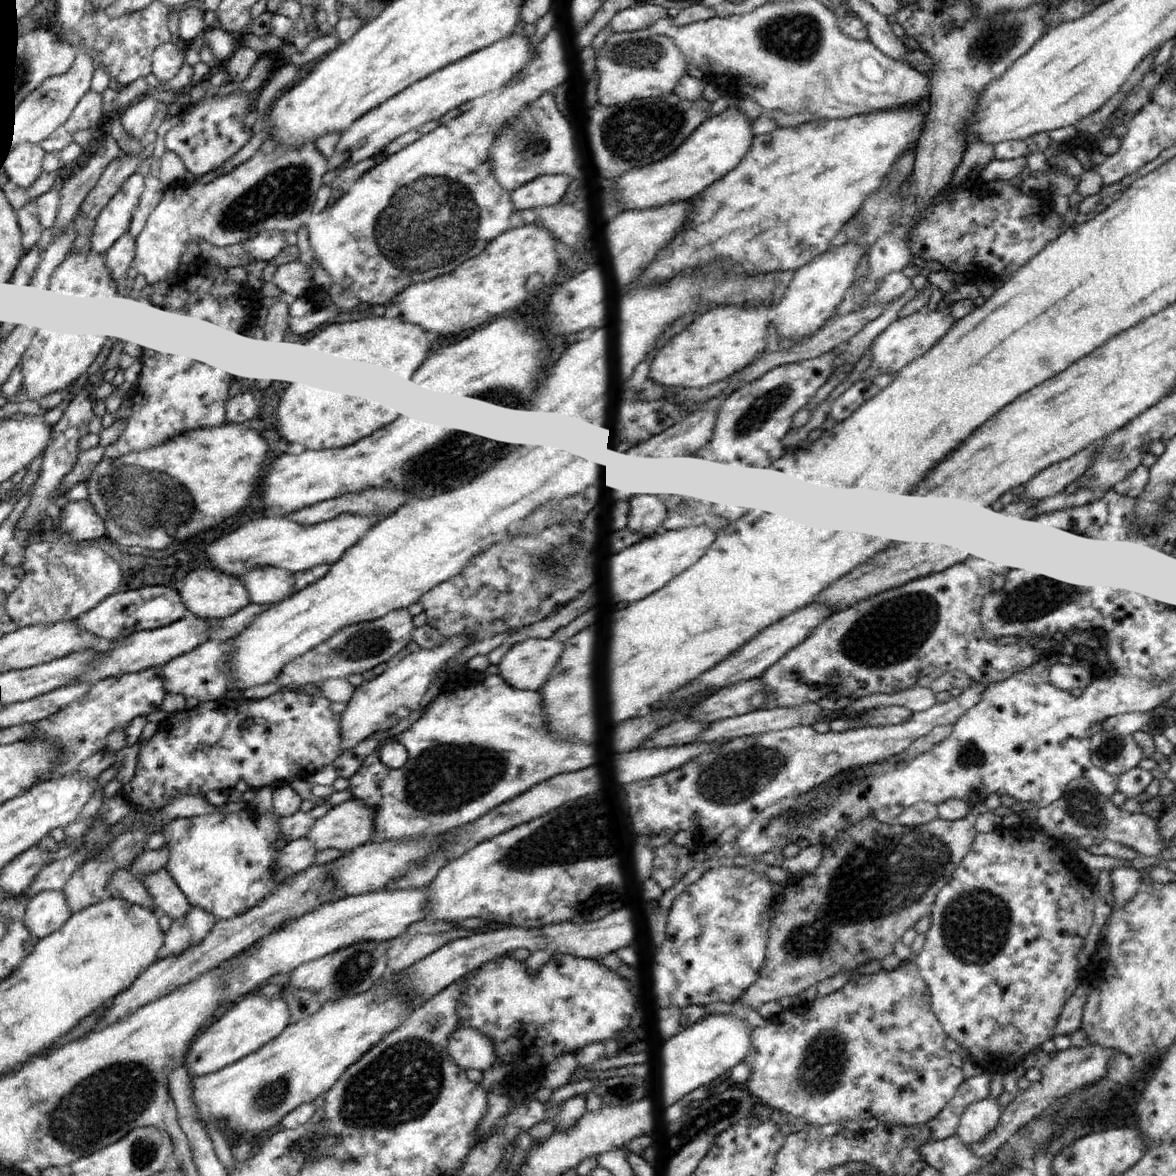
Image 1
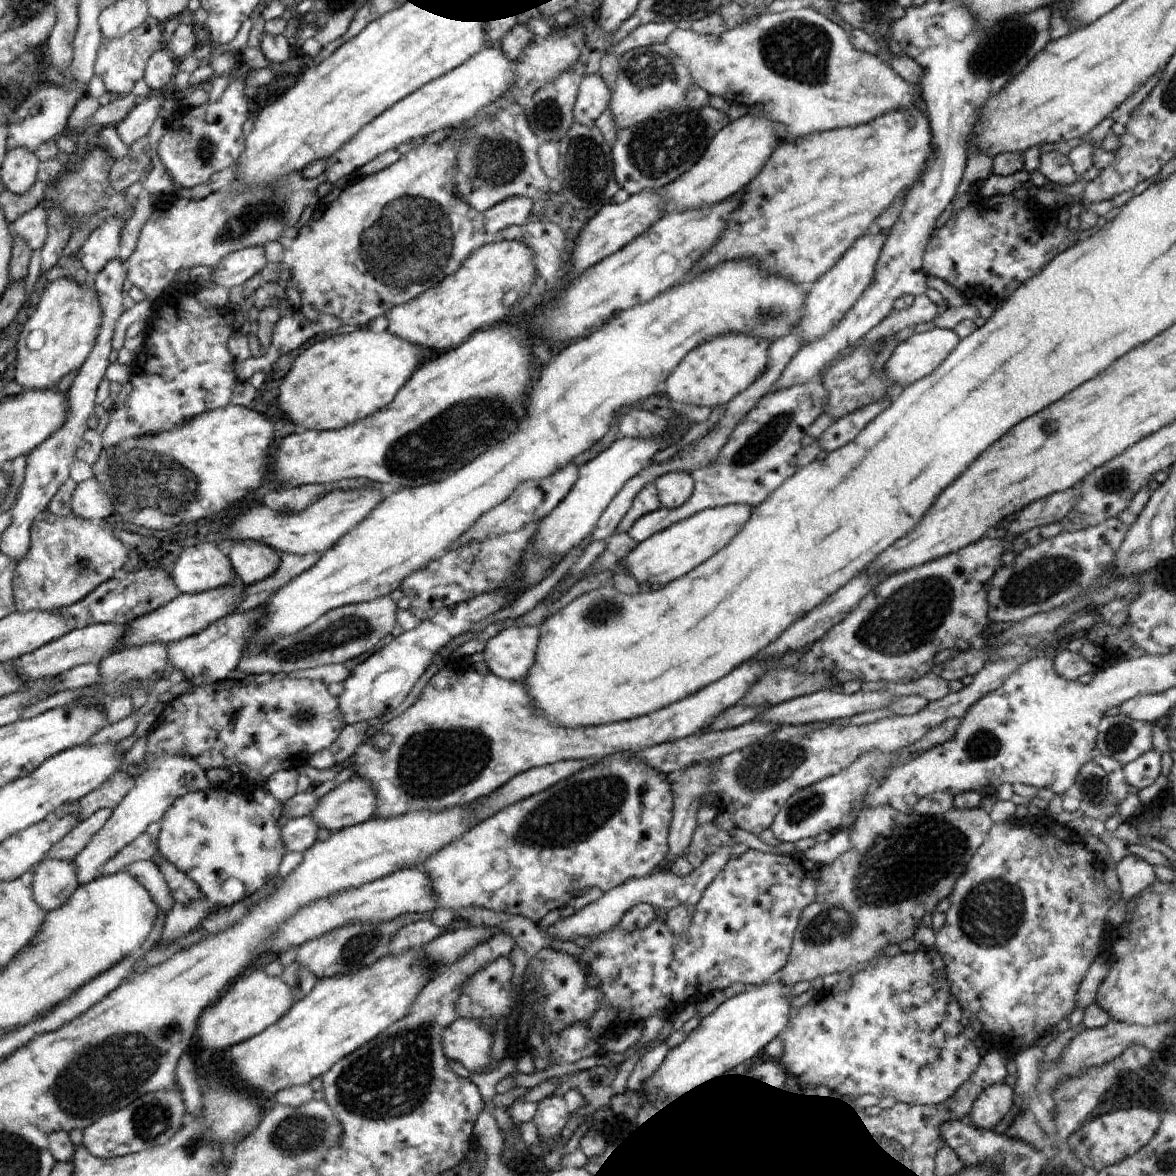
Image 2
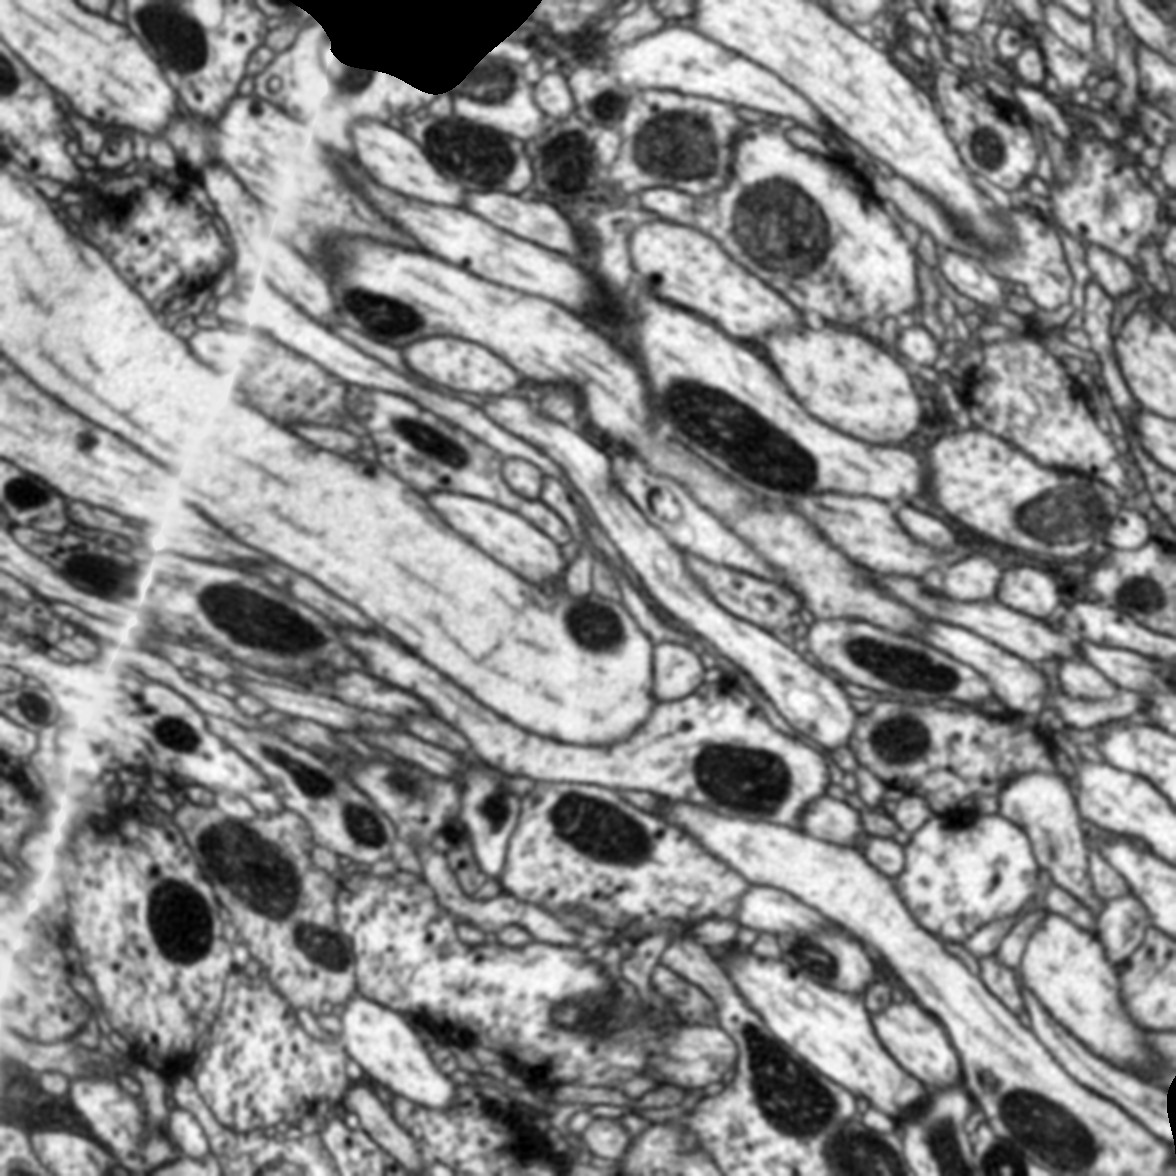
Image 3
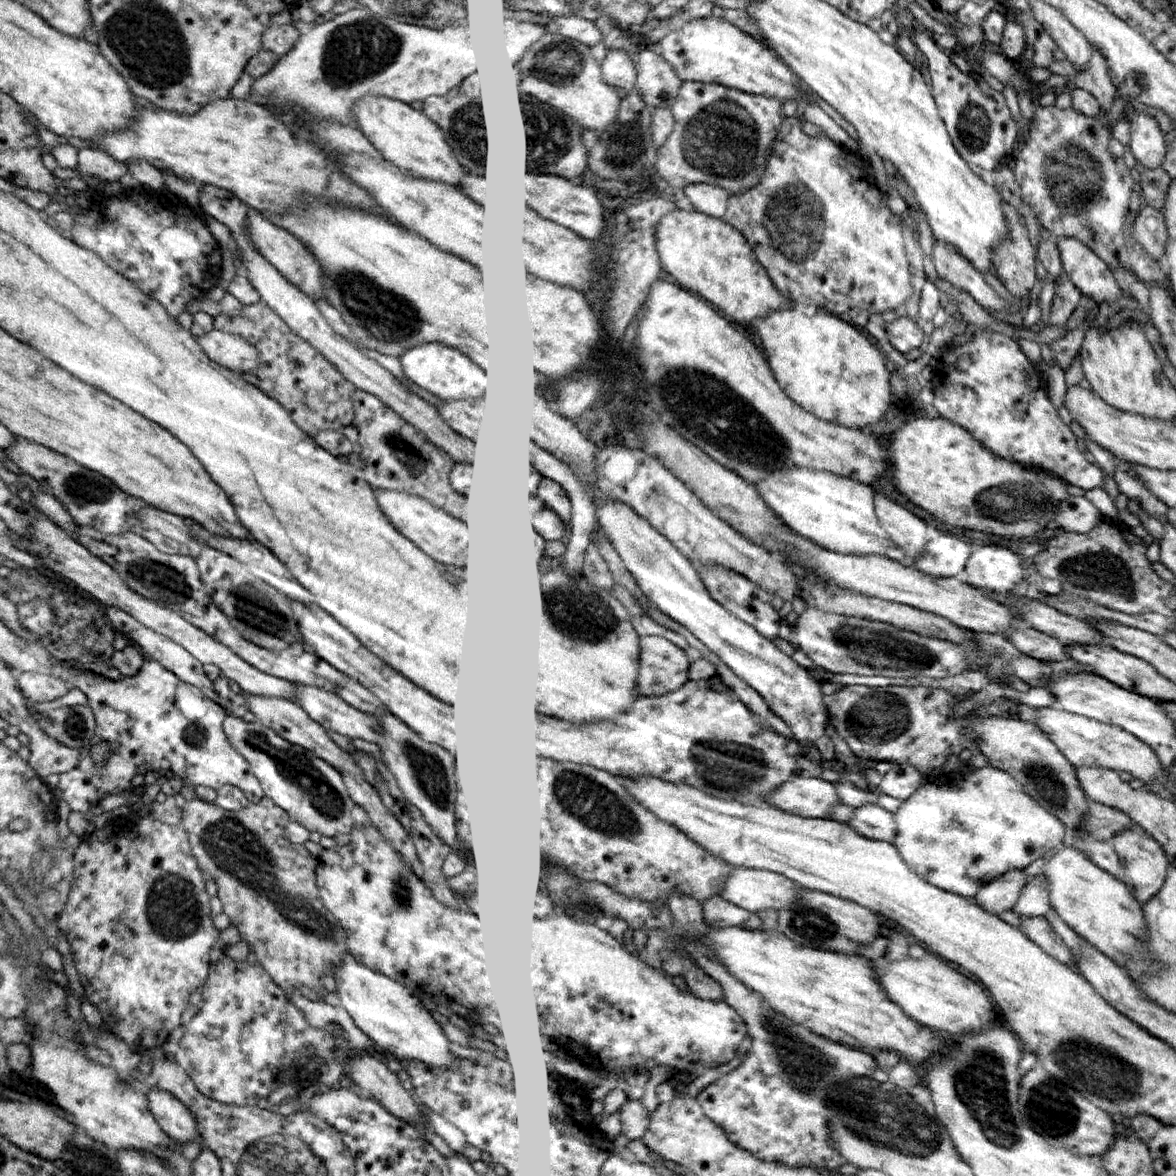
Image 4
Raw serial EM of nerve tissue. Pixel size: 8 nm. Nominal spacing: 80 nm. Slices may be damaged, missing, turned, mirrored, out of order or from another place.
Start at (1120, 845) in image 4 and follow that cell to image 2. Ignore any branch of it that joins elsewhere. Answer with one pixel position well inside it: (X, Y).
(55, 881)

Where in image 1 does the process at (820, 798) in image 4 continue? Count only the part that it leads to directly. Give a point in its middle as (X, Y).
(348, 827)

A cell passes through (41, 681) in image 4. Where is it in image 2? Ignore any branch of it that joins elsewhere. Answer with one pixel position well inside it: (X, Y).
(1149, 709)

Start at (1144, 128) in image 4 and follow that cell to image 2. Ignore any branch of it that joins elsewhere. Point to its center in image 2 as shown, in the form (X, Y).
(19, 169)

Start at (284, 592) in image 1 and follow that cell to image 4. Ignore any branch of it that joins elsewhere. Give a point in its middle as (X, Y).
(944, 556)

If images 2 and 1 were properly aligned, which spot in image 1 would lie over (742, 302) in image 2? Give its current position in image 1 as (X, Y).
(728, 285)

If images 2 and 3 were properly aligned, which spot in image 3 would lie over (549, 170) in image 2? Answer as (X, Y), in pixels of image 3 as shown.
(609, 162)

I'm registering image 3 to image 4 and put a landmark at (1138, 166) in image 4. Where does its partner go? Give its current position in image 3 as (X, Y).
(1169, 187)

